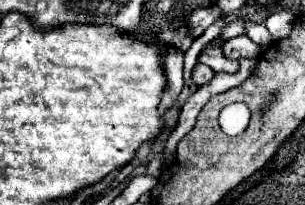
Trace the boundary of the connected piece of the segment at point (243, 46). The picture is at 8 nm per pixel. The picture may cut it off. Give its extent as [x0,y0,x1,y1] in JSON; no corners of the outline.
[222,35,260,59]

